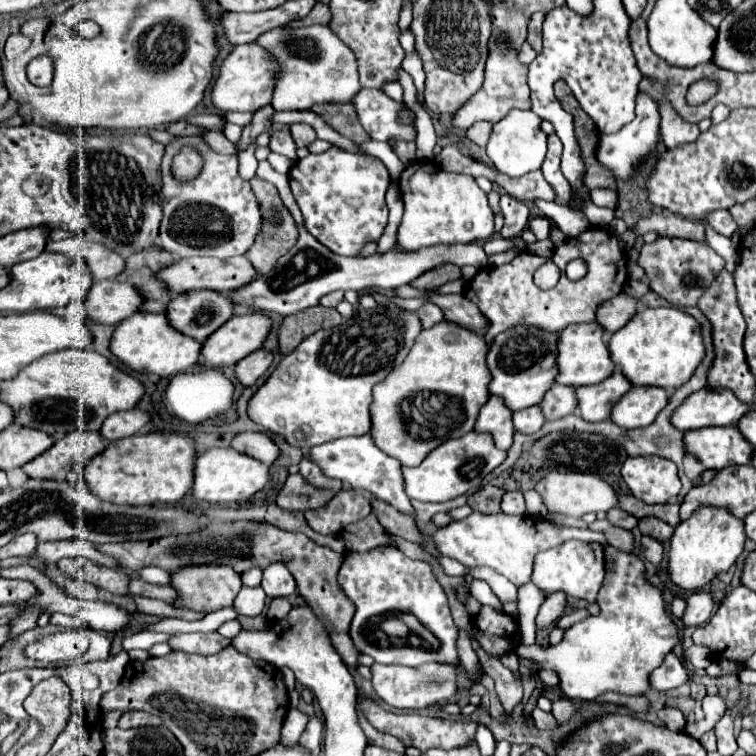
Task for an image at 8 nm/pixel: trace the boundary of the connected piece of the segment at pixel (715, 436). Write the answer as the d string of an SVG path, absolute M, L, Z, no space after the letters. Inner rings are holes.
M737 426L691 430L685 434L685 448L689 454L697 456L705 468L713 470L747 464L755 450Z

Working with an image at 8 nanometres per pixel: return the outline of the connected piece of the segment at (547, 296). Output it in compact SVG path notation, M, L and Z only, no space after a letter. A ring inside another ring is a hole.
M591 226L585 232L581 232L577 238L569 238L565 240L561 246L557 246L551 254L551 258L545 256L537 256L531 252L523 252L519 256L515 256L509 264L497 266L497 268L483 268L467 286L465 296L469 300L473 300L479 310L491 320L489 330L485 332L485 340L491 344L493 338L515 326L515 324L531 324L549 332L561 332L563 328L567 328L569 324L575 322L595 322L595 312L597 308L617 296L627 280L627 263L628 258L624 255L624 251L619 248L619 242L616 236L605 232L603 228ZM581 258L587 264L587 274L579 280L579 282L571 282L565 276L565 266L575 260ZM547 260L555 262L561 270L561 278L557 282L555 288L551 290L539 290L533 282L533 272L543 266Z

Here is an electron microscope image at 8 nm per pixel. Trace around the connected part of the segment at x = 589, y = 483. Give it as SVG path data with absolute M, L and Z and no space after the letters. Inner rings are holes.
M549 472L537 486L535 490L543 496L545 506L549 512L559 512L563 516L583 516L583 514L597 514L597 512L607 512L617 506L617 494L611 484L605 480L591 476L591 474L579 474L579 472Z

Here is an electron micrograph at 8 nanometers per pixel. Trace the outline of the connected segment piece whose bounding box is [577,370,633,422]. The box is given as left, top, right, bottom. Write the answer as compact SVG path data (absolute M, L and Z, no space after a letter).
M615 370L607 380L593 384L593 386L579 386L577 400L579 400L579 414L587 422L601 422L611 416L611 406L627 392L633 384L625 378L621 370Z

